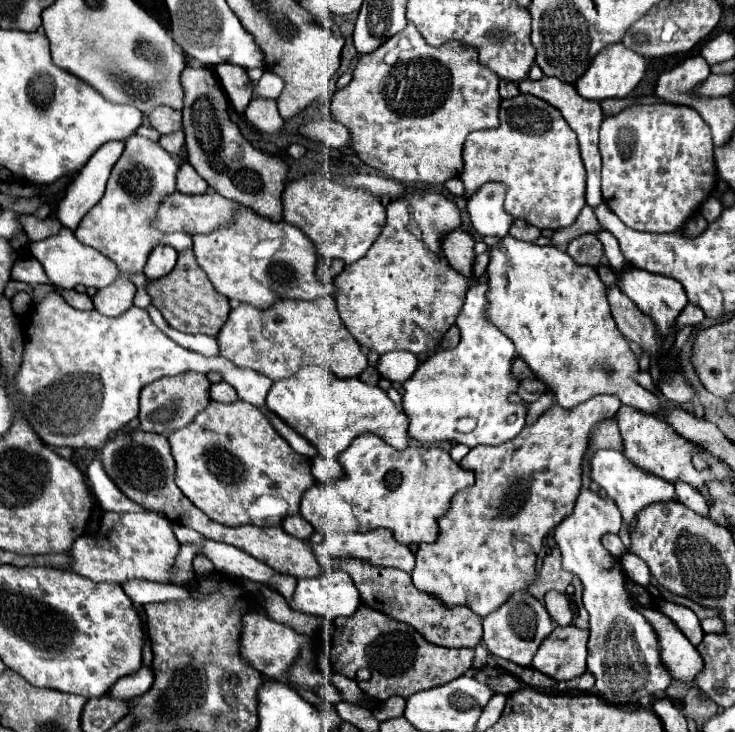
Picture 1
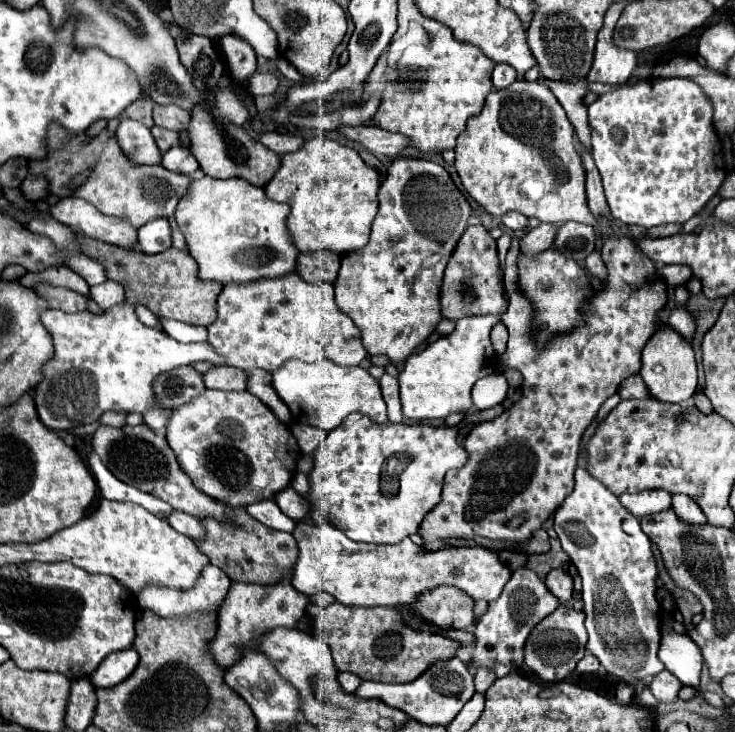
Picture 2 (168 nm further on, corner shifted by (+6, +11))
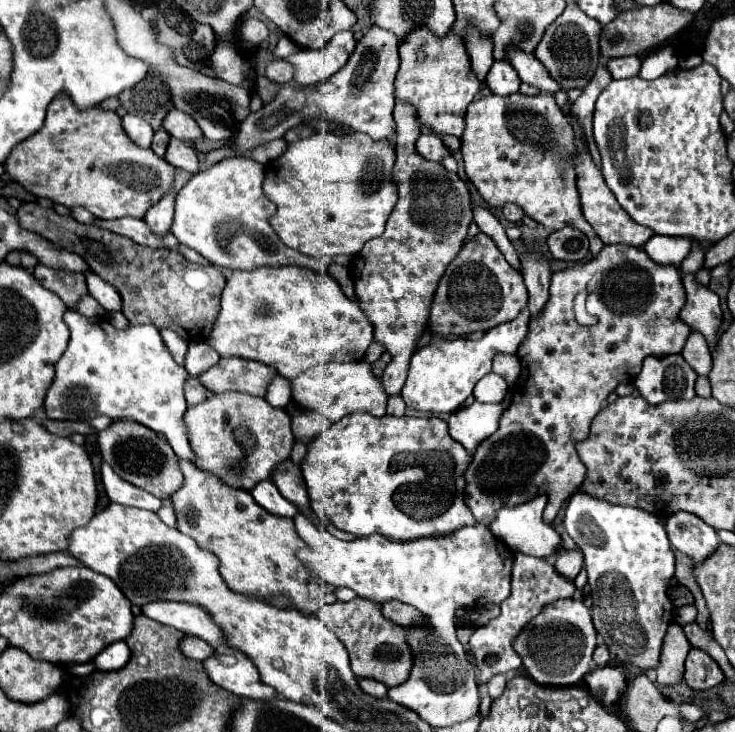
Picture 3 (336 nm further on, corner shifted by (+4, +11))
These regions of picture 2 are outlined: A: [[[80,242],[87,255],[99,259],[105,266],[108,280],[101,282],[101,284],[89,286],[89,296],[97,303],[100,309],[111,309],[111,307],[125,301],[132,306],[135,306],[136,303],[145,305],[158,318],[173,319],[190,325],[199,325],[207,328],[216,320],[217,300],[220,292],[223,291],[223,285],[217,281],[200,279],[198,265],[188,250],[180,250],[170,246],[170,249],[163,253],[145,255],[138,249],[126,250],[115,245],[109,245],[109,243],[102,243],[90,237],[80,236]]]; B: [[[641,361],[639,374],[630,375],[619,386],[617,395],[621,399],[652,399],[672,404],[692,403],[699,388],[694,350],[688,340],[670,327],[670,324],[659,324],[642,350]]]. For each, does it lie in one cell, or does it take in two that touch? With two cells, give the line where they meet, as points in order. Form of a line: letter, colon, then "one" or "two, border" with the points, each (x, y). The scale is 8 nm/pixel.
A: two, border (108, 279), (116, 280), (122, 286), (125, 300)
B: two, border (639, 373), (645, 387), (654, 399)

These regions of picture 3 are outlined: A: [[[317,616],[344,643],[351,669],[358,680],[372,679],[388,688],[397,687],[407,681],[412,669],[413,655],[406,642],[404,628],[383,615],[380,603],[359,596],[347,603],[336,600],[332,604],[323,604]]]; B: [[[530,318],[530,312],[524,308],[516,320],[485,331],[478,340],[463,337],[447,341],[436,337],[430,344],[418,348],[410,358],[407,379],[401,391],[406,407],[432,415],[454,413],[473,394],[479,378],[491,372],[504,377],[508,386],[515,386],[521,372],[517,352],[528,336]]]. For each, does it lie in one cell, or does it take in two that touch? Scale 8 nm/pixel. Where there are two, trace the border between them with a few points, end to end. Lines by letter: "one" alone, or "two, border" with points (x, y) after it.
A: one
B: two, border (516, 355), (507, 353), (497, 354), (492, 359), (491, 369), (493, 371)

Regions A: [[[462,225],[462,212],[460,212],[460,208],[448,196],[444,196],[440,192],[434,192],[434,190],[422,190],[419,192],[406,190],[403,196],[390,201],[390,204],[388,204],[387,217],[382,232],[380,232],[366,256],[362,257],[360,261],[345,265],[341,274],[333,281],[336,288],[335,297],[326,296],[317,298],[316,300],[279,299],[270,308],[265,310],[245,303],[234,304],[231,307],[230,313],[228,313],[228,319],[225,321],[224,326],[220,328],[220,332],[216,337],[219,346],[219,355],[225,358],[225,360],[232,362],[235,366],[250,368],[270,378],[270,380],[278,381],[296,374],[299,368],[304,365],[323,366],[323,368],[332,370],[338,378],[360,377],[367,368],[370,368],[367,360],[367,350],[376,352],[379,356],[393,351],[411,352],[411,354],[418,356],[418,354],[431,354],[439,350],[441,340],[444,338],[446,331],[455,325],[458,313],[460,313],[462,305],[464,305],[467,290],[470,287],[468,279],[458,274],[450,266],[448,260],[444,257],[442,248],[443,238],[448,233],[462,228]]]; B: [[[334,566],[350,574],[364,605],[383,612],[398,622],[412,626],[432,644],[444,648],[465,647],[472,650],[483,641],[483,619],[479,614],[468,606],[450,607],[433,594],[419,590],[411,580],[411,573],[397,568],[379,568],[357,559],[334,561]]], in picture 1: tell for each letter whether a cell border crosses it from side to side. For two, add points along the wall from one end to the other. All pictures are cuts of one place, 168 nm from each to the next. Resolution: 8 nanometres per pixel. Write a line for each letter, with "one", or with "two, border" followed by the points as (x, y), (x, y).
A: two, border (335, 297), (336, 309), (344, 327), (366, 350)
B: one

